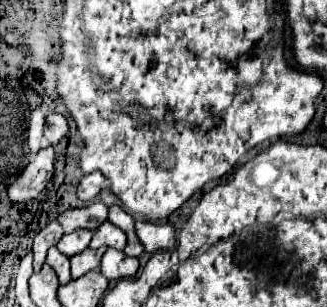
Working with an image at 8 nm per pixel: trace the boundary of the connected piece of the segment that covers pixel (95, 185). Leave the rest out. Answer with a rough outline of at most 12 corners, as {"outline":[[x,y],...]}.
{"outline":[[101,171],[85,175],[77,195],[81,201],[91,201],[99,195],[105,183]]}

